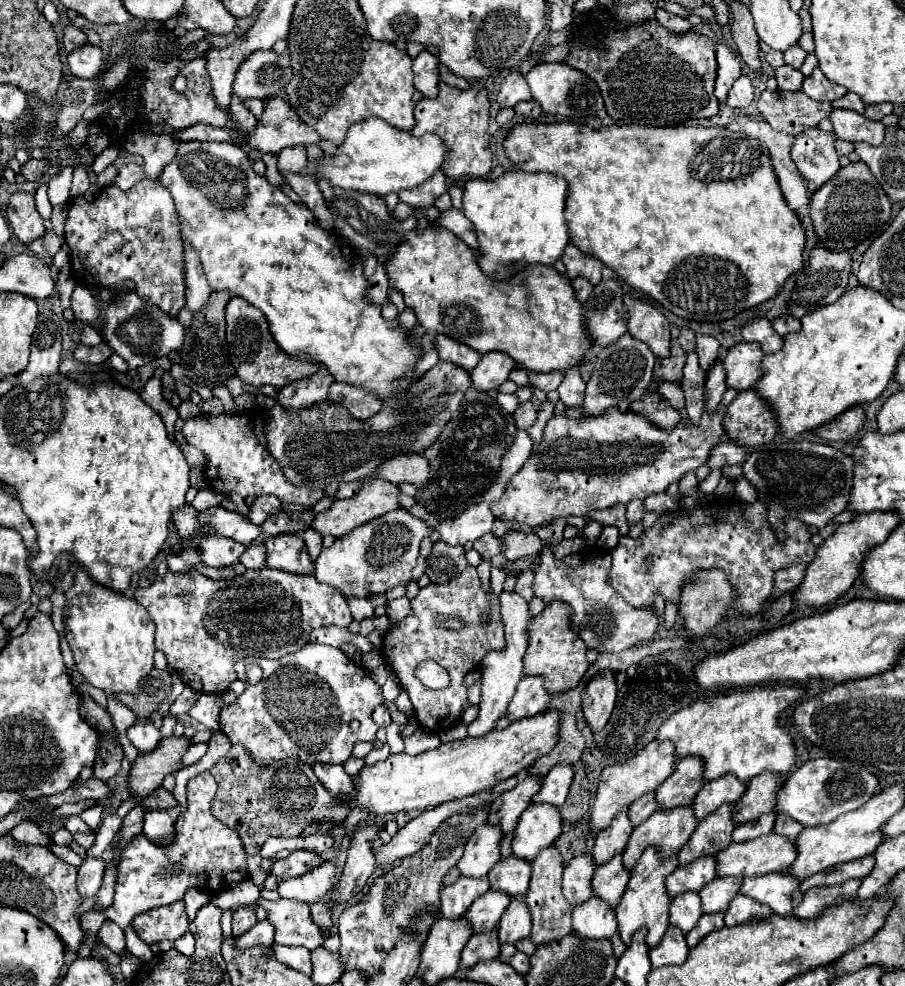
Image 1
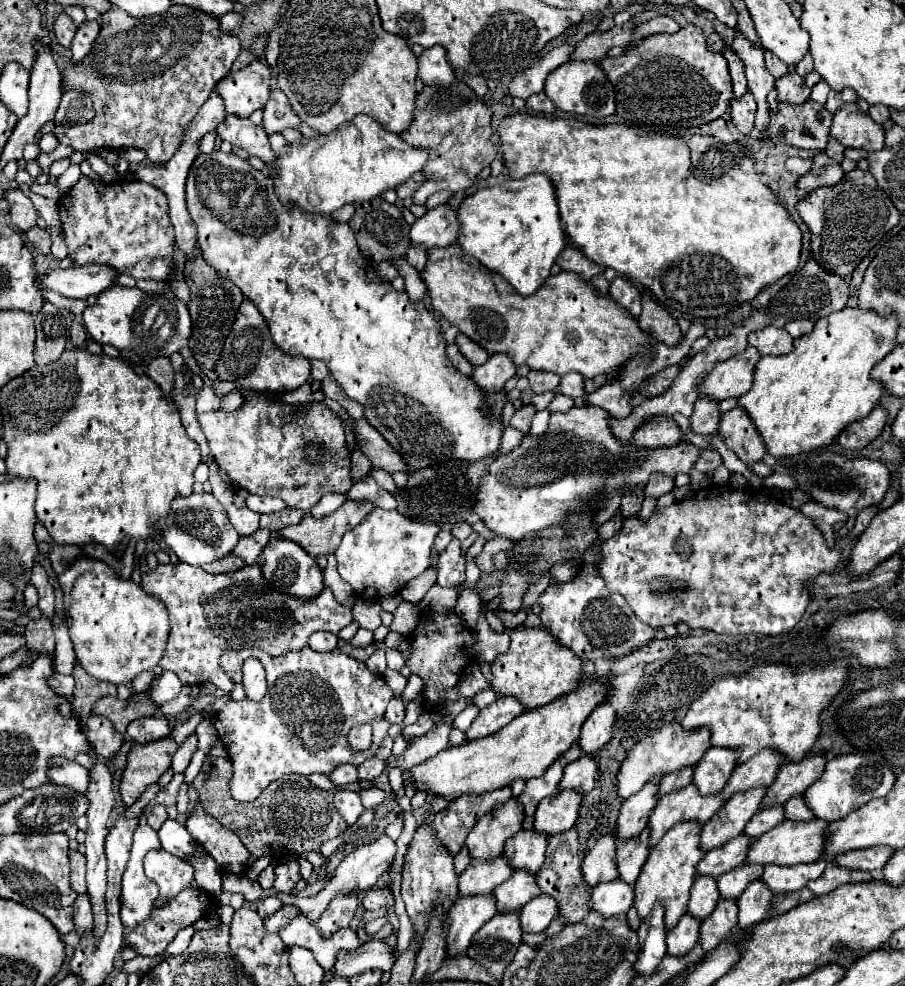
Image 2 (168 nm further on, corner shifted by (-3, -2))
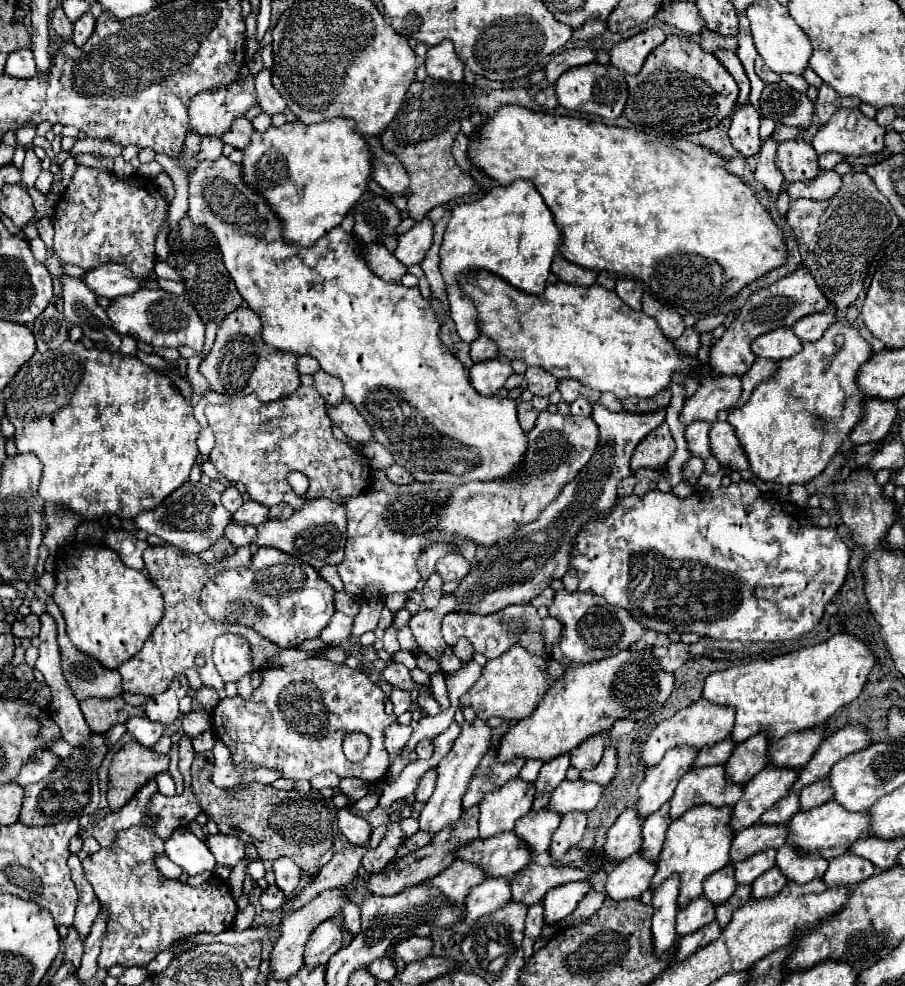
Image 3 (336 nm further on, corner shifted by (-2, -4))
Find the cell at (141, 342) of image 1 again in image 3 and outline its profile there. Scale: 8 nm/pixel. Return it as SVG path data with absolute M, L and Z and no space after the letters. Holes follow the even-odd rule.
M139 289L137 293L113 299L105 311L107 311L107 317L111 319L113 331L121 335L129 335L137 341L145 341L153 345L155 349L181 347L181 345L189 345L195 351L203 349L205 327L199 315L195 313L195 309L181 295L167 293L163 289L155 289L155 291Z

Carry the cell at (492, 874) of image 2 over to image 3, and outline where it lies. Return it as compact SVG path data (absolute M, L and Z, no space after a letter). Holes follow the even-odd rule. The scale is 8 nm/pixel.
M501 833L499 837L491 837L491 841L471 841L467 849L457 849L457 857L477 865L483 869L485 877L505 877L511 879L515 873L525 869L531 863L531 857L527 857L527 849L523 849L523 843L515 837L515 833Z

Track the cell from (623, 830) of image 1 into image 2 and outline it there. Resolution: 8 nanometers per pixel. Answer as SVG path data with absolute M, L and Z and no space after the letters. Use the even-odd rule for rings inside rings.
M656 779L656 783L648 783L648 787L642 787L638 793L630 795L622 803L616 825L616 835L620 841L640 835L642 829L648 825L648 815L652 813L652 807L656 807L658 789L660 789L660 779Z

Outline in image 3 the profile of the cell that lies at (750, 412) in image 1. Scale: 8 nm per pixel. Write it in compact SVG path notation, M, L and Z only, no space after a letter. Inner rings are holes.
M727 421L713 423L711 431L709 431L709 439L711 439L711 453L713 453L713 457L717 457L717 461L721 465L727 465L737 471L749 469L749 461L735 435L735 429L731 425L727 425Z

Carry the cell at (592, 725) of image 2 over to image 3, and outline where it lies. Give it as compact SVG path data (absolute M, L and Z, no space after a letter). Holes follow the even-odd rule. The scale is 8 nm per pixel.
M591 735L589 739L585 739L577 749L571 751L571 765L579 771L583 769L593 769L603 755L605 749L605 739L603 735Z

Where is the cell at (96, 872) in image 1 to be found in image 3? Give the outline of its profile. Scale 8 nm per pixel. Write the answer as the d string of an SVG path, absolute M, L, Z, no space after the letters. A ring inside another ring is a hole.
M69 927L69 935L65 939L65 961L71 961L75 967L79 967L81 957L83 957L83 939L79 937L79 931L75 927Z

